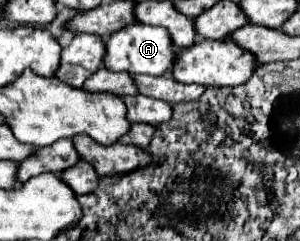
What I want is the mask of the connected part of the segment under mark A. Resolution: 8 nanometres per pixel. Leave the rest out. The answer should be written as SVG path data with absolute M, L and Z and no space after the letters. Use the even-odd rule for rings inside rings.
M132 23L126 29L112 33L104 41L106 53L102 65L110 71L126 71L130 75L146 73L146 75L168 75L172 69L172 41L164 27L150 27L142 23Z

